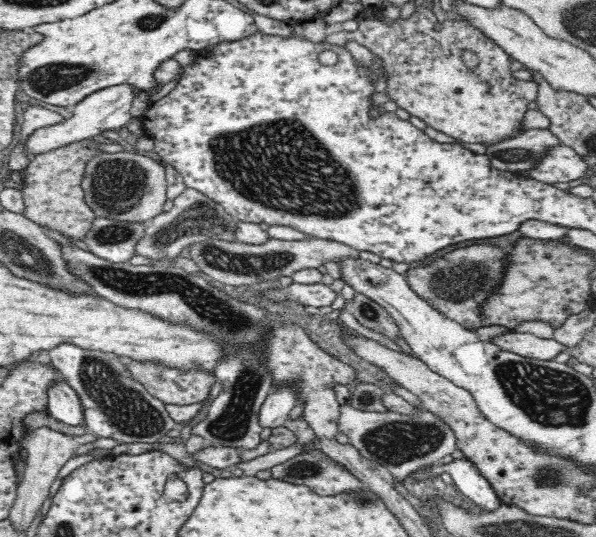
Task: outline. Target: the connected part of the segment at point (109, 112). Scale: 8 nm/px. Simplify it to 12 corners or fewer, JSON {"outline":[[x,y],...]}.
{"outline":[[135,85],[92,93],[73,117],[36,129],[27,154],[114,136],[131,118]]}

